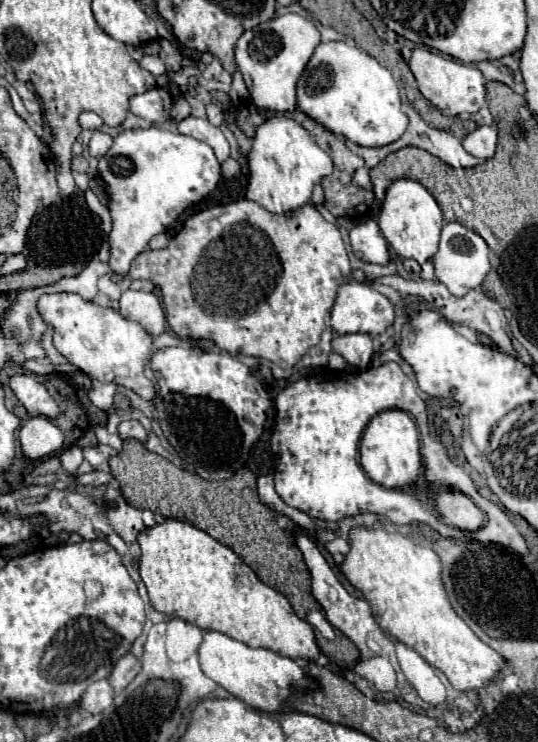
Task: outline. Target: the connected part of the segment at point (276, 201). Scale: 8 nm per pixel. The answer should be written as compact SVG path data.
M286 115L268 117L254 133L248 153L248 199L272 213L294 211L310 203L314 185L332 173L332 157L314 141L312 133Z

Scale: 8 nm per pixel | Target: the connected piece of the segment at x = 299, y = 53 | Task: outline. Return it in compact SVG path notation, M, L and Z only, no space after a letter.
M286 13L274 17L250 31L244 31L234 47L236 65L244 75L244 83L250 91L250 99L260 109L270 111L294 111L298 105L296 83L300 81L306 63L310 61L314 49L320 45L320 31L316 25L296 13Z

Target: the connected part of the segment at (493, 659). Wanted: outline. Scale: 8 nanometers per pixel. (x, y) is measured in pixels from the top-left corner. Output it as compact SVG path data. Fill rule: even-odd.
M360 525L350 529L348 543L350 551L340 569L362 591L386 633L410 645L432 667L440 669L454 689L478 689L492 681L502 667L502 659L450 607L440 579L440 559L432 549L414 543L398 531L374 531Z

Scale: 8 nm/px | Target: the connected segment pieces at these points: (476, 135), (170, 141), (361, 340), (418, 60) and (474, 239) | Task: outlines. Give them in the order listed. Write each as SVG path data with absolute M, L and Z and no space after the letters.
M482 125L476 131L468 133L466 139L462 141L462 147L480 159L490 159L496 149L496 127Z
M160 127L126 129L114 137L108 153L98 161L98 175L110 197L110 259L114 273L128 273L130 263L148 247L148 241L164 233L190 205L212 193L220 181L220 163L214 151L192 137Z
M354 333L354 335L336 335L332 339L332 351L342 355L350 365L358 369L368 369L374 347L372 337L366 333Z
M417 46L412 51L410 57L410 69L416 77L418 89L420 93L444 115L448 117L456 117L456 115L474 115L480 111L480 107L486 103L486 79L482 75L482 71L478 71L472 65L464 65L458 59L440 53L438 51L431 51L426 46Z
M446 223L442 227L440 235L440 249L434 255L434 269L436 269L436 279L448 287L448 291L456 297L464 295L464 291L470 291L472 287L480 287L486 273L490 271L490 261L488 261L488 245L486 241L466 229L460 223Z

